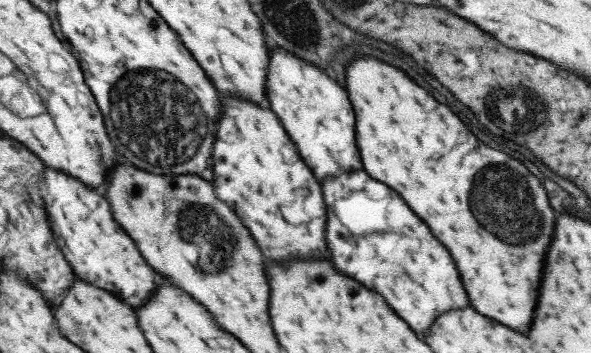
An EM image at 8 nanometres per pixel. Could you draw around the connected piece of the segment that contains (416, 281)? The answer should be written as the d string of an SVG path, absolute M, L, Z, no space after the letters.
M364 168L343 171L340 176L323 181L323 188L328 205L327 236L329 248L333 248L333 262L337 268L361 280L367 288L381 292L415 332L421 332L423 336L427 328L431 328L431 324L437 320L437 314L441 316L447 310L469 307L468 290L465 290L464 282L461 282L464 278L461 278L449 250L431 234L429 226L407 206L407 202L401 196L395 196L393 188L372 178Z

